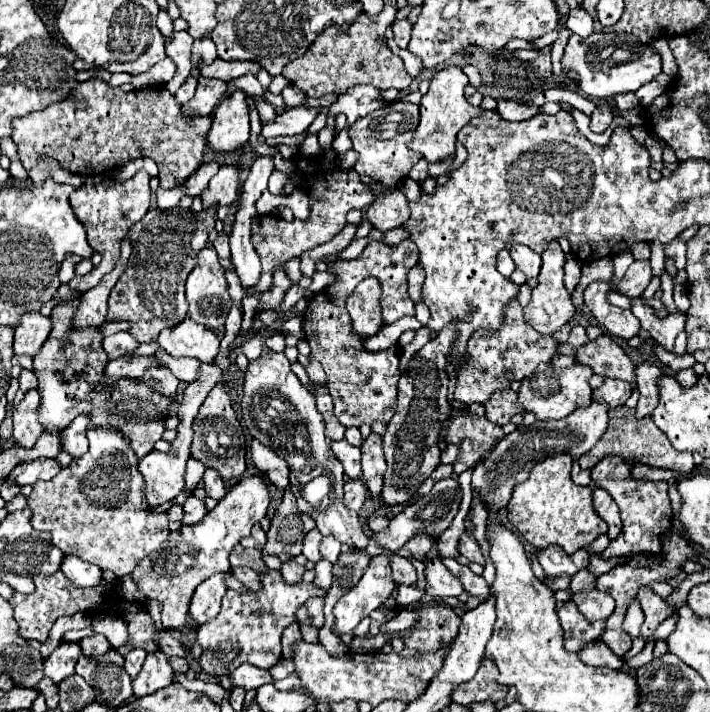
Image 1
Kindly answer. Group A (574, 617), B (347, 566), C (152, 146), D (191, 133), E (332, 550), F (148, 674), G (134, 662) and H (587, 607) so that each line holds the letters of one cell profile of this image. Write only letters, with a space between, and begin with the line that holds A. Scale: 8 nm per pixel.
A
B
C D
E
F
G
H

